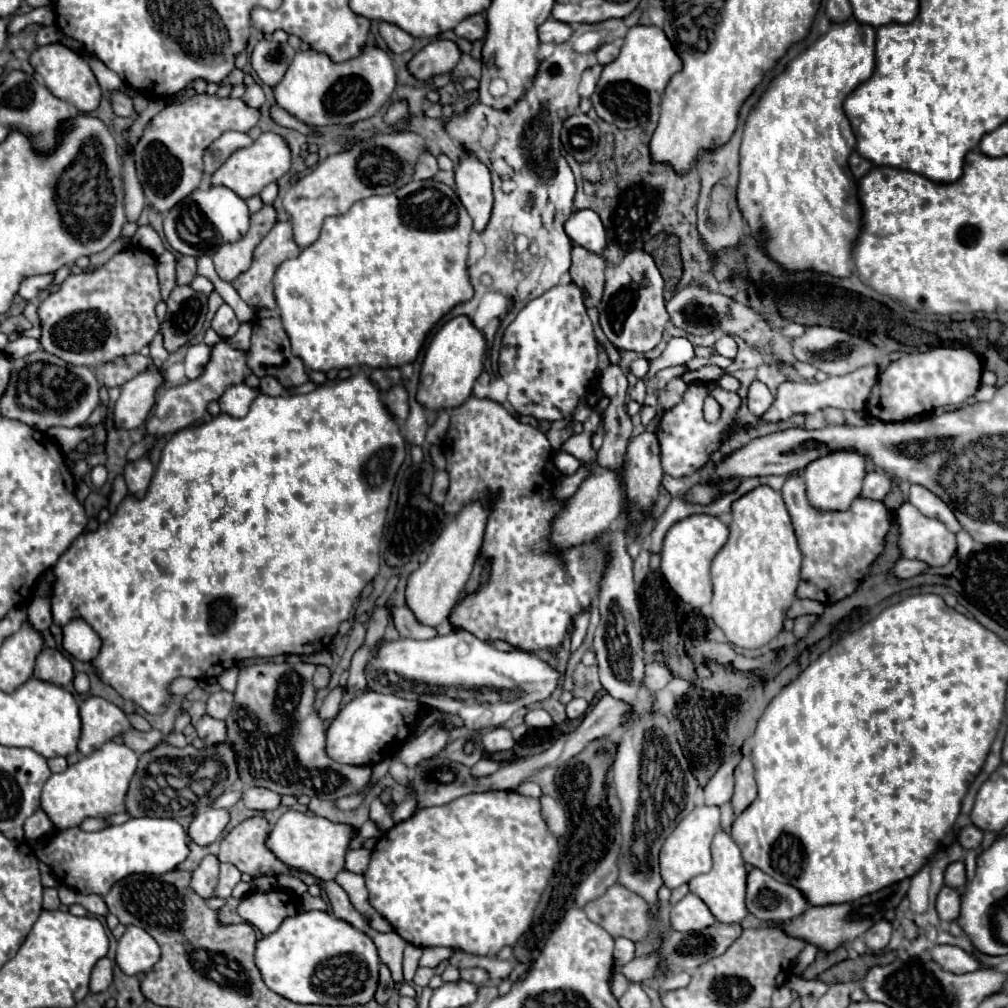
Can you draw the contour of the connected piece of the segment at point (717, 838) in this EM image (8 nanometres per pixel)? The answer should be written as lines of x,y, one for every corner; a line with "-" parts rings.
718,831
712,839
712,861
714,861
714,867
710,869
710,873
696,875
688,883
690,891
708,905
708,909
720,923
740,923
748,915
744,905
746,869
744,869
744,859
738,845
732,841
732,837
726,831

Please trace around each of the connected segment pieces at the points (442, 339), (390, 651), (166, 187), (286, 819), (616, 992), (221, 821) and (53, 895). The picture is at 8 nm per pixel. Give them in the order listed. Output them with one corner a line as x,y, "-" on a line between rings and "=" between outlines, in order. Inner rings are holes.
464,315
450,319
442,325
442,329
432,337
428,351
424,355
420,385
416,393
416,401
426,409
454,409
462,405
470,395
474,381
482,373
482,355
486,351
484,335
472,325
472,321
=
456,629
446,637
426,641
396,639
378,649
368,663
368,687
408,701
458,715
468,729
482,731
504,725
514,711
546,701
560,687
562,673
548,661
524,651
498,651
=
194,95
182,105
162,109
144,129
134,147
138,179
144,187
150,207
166,213
188,193
196,191
204,175
204,149
224,131
250,131
258,123
260,111
246,107
240,99
218,99
210,95
=
286,811
268,833
266,845
280,861
284,861
284,865
304,869
318,879
334,879
344,867
344,855
352,835
348,825
338,825
316,815
=
614,975
614,977
612,977
612,981
610,981
612,995
614,995
616,999
620,999
620,997
624,995
624,991
628,989
628,985
630,985
630,981
628,981
624,975
=
206,809
198,815
194,815
190,827
188,827
188,837
200,845
212,845
224,831
230,815
226,809
=
44,889
44,909
46,911
58,911
60,909
60,899
56,889

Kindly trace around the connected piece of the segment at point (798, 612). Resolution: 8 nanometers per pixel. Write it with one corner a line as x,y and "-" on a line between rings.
796,599
796,601
790,605
786,617
788,617
788,619
798,619
798,617
802,617
802,615
816,615
816,617
820,617
822,613
824,613
824,605
822,605
822,603
818,603
818,601
808,601
808,599

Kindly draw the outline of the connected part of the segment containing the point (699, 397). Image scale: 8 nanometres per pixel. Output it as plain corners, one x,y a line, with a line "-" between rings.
694,383
684,393
684,399
662,415
656,435
658,435
660,449
662,449
662,467
672,477
684,477
684,475
692,475
694,471
698,471
708,461
708,457
718,449
722,433
734,423
734,413
740,405
740,397
736,393
714,389
712,395
720,403
722,413
716,423
708,423
702,415
702,405
704,405
706,395
708,395
708,391
704,389
704,385

